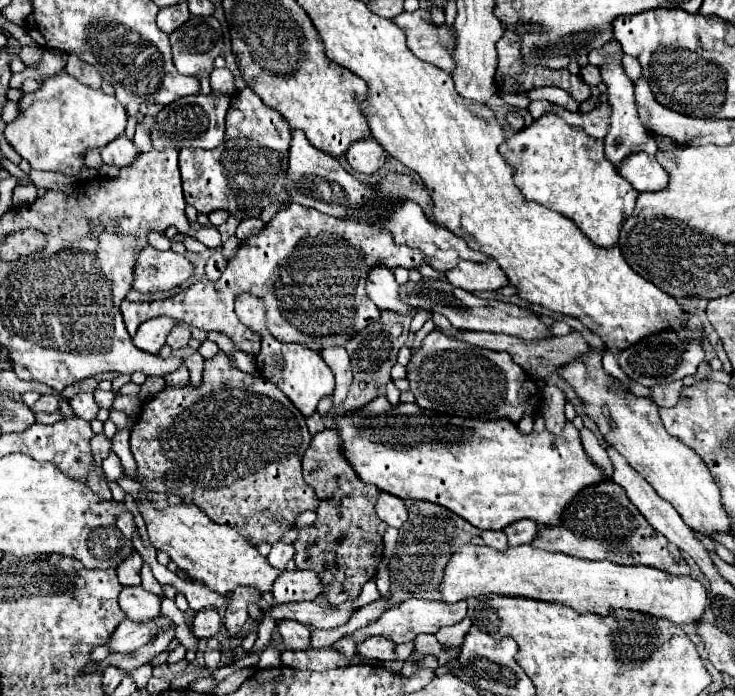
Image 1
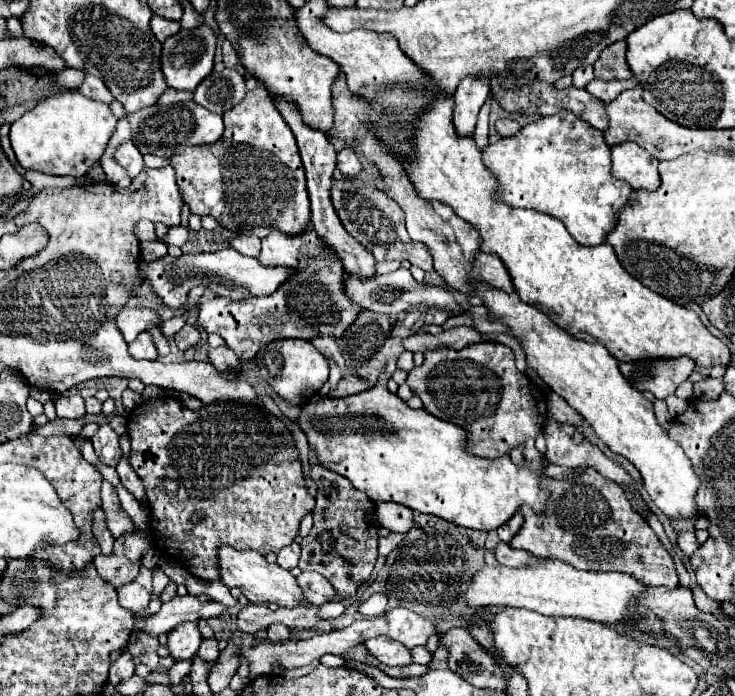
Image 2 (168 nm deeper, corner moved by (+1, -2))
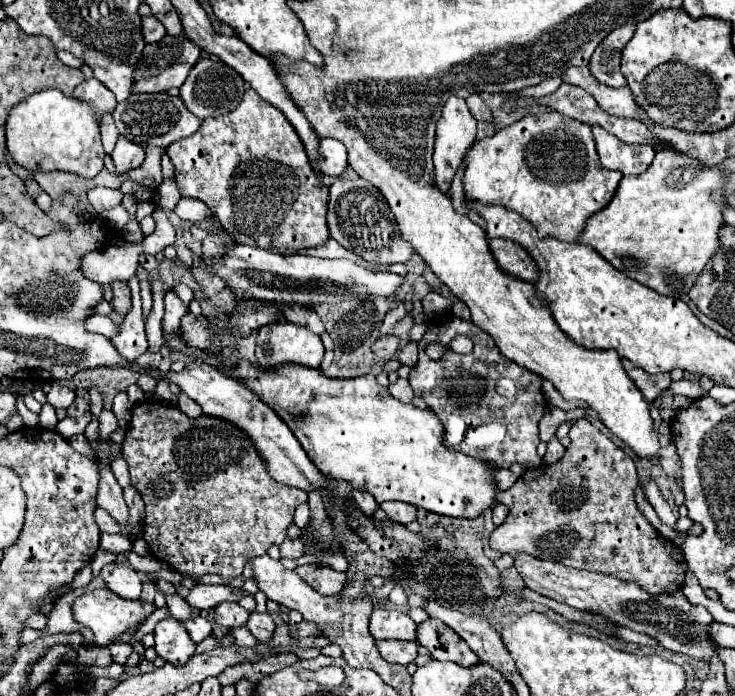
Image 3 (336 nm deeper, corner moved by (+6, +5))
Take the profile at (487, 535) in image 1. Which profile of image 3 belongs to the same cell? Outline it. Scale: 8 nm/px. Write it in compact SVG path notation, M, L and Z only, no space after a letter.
M519 553L513 559L515 559L515 569L523 577L527 587L537 591L539 595L567 603L573 609L593 611L593 613L613 621L615 625L623 625L633 631L645 633L645 635L657 639L661 647L665 647L673 653L683 653L693 659L709 661L719 651L717 643L713 643L711 635L709 635L709 625L713 623L713 617L709 615L709 611L705 607L691 605L681 591L649 595L639 583L621 581L619 577L613 577L613 575L565 567L557 561L537 559L527 553Z

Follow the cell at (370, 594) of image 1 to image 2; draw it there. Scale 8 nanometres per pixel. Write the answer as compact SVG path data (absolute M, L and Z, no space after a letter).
M327 602L320 606L319 617L322 620L337 618L344 613L344 605L341 602Z

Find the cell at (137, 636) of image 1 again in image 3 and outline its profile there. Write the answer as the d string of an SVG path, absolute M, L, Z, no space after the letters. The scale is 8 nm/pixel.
M195 585L193 589L189 589L189 595L185 597L185 601L191 607L209 611L223 601L237 601L237 595L227 585Z

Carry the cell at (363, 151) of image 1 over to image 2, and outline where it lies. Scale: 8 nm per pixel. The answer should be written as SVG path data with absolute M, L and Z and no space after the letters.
M344 148L338 152L336 156L336 168L346 176L346 178L354 178L360 170L362 170L362 162L356 156L356 152L352 152L350 148Z

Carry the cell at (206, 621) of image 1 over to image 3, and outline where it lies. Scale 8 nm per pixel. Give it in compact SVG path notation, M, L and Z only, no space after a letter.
M175 617L163 619L155 627L155 651L167 663L183 665L195 653L195 643L189 639L183 623Z

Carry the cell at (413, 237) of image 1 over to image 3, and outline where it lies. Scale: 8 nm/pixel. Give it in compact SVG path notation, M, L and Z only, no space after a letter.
M337 177L337 181L329 187L329 211L327 225L331 237L363 259L373 263L407 263L415 255L413 245L401 239L397 221L393 219L381 191L377 191L377 187L373 187L369 181L361 177L351 181Z

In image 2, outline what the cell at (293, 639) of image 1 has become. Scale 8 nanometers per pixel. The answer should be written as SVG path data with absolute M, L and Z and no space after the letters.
M272 624L268 626L268 640L270 642L284 642L284 640L290 640L290 630L284 626L284 624Z

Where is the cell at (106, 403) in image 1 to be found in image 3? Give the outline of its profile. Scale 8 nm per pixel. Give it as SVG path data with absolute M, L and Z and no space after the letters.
M77 397L77 399L73 401L73 405L67 409L67 415L69 415L69 417L81 417L81 415L85 415L87 411L89 411L89 401L83 399L83 397Z

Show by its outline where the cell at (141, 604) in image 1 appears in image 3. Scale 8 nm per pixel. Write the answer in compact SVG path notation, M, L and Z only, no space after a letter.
M111 563L101 569L101 577L105 579L107 587L123 597L123 599L139 599L141 597L141 577L131 567Z

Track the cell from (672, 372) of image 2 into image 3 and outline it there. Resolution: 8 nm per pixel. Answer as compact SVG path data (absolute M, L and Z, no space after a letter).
M621 359L623 361L623 369L627 371L627 375L633 379L633 383L641 389L643 397L647 401L655 401L669 385L671 385L671 377L669 373L659 373L659 375L649 375L643 369L635 367L629 359Z

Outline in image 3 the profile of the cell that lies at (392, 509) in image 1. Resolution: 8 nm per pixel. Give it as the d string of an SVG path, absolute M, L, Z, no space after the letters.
M385 501L385 503L381 503L379 507L387 513L387 517L389 517L393 523L405 525L405 523L415 521L417 507L413 507L413 505L409 505L409 503L401 503L401 501Z

